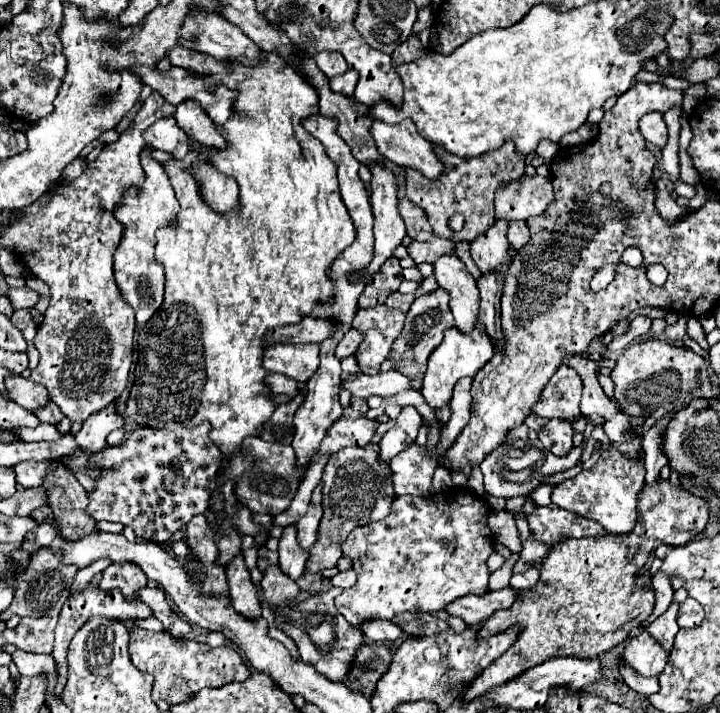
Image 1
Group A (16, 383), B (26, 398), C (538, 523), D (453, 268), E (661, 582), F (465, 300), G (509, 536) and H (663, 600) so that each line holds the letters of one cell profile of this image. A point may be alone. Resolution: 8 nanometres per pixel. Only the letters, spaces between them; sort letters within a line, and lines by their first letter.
A B
C
D F
E H
G

